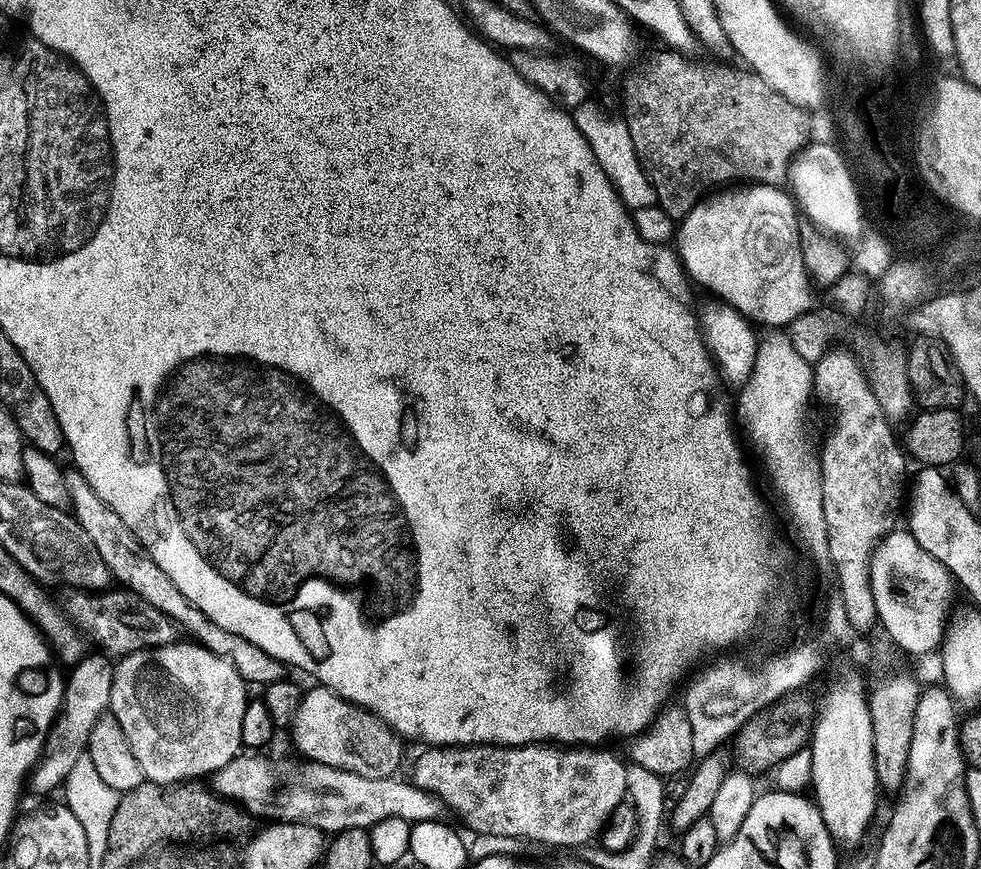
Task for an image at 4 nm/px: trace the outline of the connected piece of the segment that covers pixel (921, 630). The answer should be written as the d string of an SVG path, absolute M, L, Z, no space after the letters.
M908 530L900 531L892 531L873 550L868 567L870 590L874 594L876 618L884 635L897 649L900 647L902 651L909 652L912 656L924 656L927 652L934 651L933 653L935 653L941 647L946 635L946 625L950 620L948 611L952 608L954 579L946 566L934 558L933 554L928 554Z

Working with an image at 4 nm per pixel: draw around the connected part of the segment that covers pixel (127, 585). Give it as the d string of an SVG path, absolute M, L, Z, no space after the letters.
M68 470L63 475L64 487L68 489L68 500L70 505L72 504L71 511L75 520L80 524L84 537L108 567L113 581L121 589L142 597L150 606L154 606L154 610L160 610L162 614L169 616L185 637L196 642L203 641L206 621L202 610L198 610L198 606L189 602L186 594L182 594L182 590L178 590L178 586L170 582L166 570L162 570L162 566L158 566L158 562L150 558L147 550L140 545L140 539L130 530L130 526L126 526L126 522L122 522L122 518L118 518L118 514L114 514L114 510L106 506L106 502L102 502L98 494L94 494L83 474Z

